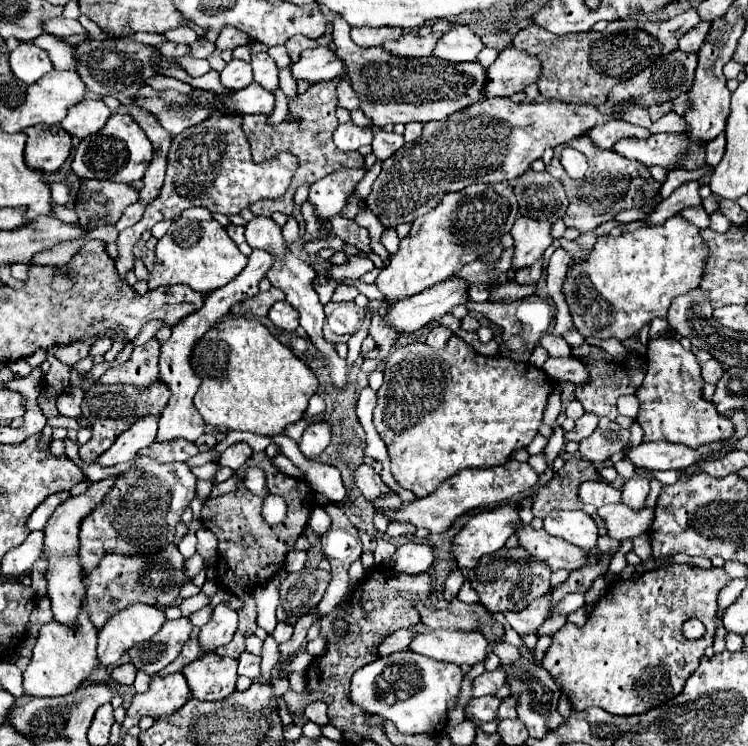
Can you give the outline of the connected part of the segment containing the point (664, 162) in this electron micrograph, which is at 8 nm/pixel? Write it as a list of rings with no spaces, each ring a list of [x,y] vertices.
[[[652,134],[648,140],[624,138],[612,150],[644,166],[664,166],[668,170],[698,170],[706,164],[704,144],[688,140],[686,134]]]

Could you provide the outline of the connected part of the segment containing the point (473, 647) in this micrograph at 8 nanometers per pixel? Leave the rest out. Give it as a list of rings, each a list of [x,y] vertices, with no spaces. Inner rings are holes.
[[[422,630],[412,640],[410,650],[428,658],[452,664],[478,664],[486,660],[488,640],[478,632],[462,630]]]

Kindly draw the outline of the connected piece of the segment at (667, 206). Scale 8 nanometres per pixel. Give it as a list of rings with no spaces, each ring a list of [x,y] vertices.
[[[690,180],[678,186],[666,200],[662,200],[656,210],[642,222],[642,224],[660,224],[666,222],[670,216],[676,212],[688,208],[688,206],[698,206],[700,204],[700,182]]]

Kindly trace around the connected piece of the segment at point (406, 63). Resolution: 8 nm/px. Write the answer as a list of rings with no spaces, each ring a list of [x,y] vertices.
[[[334,16],[332,40],[336,54],[346,64],[346,74],[352,80],[356,94],[360,96],[360,108],[372,120],[374,126],[386,124],[408,124],[408,122],[430,122],[444,120],[450,114],[476,104],[484,92],[486,68],[480,62],[448,64],[434,56],[428,58],[394,58],[380,48],[360,48],[350,38],[350,26],[346,20]]]

